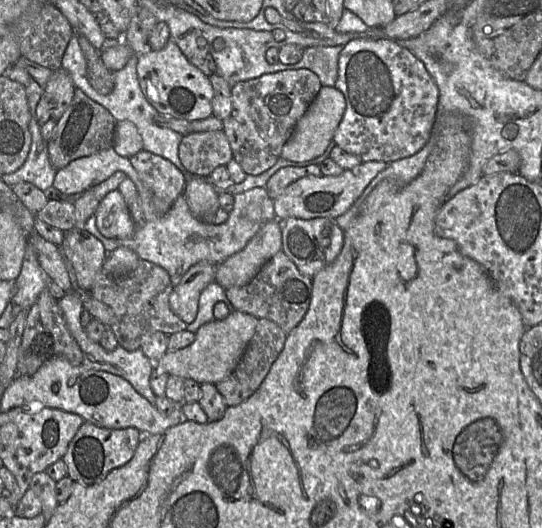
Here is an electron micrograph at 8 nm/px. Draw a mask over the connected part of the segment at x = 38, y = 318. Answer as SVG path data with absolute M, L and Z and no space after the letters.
M47 288L29 308L18 353L17 377L33 375L46 361L55 357L65 358L74 366L80 366L83 362L83 352L67 328L58 300Z

